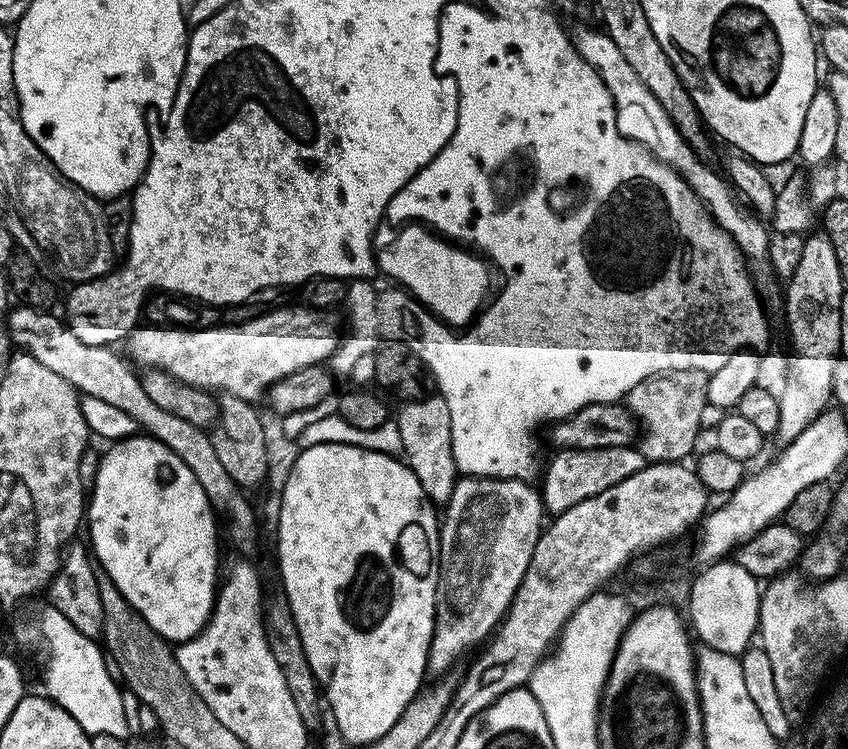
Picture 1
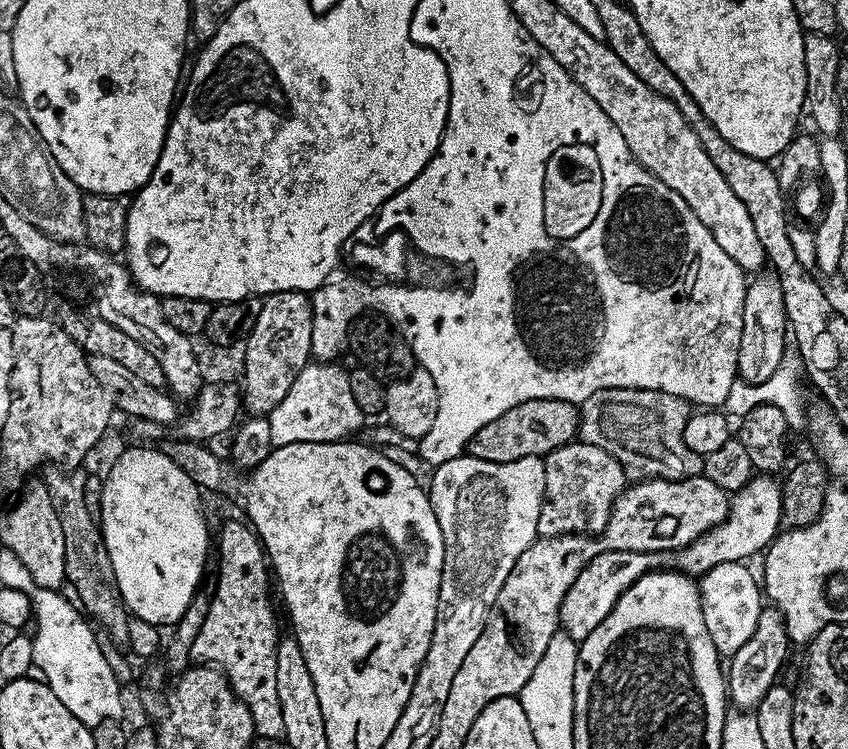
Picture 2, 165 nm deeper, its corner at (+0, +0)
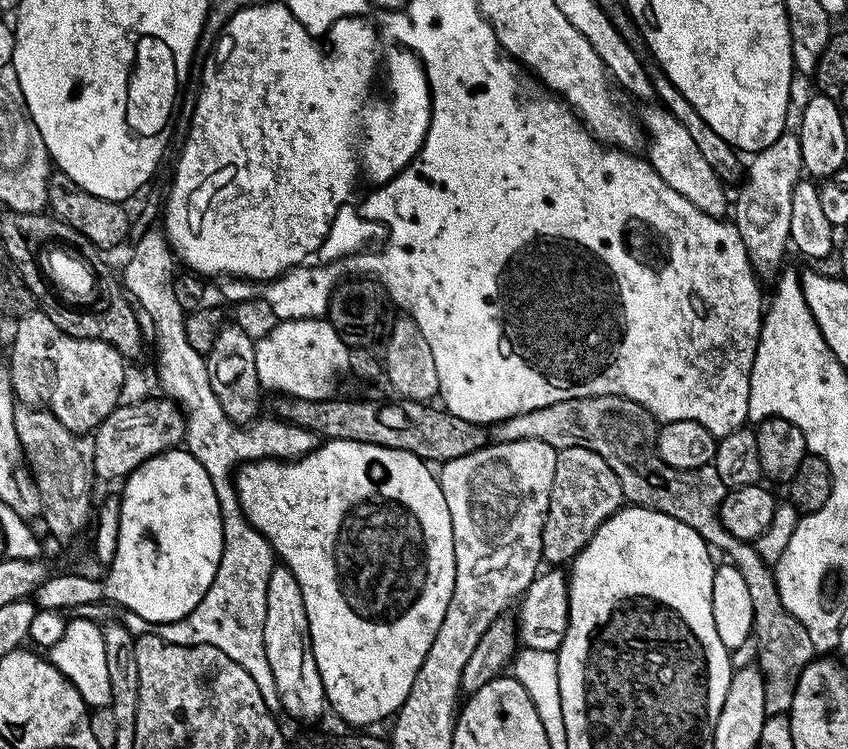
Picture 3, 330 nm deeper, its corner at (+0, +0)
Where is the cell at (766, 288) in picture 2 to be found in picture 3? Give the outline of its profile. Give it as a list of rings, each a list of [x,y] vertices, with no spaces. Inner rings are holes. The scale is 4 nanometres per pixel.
[[[785,130],[778,139],[770,142],[770,146],[755,153],[751,160],[752,165],[749,168],[747,165],[746,175],[739,185],[740,193],[734,196],[734,223],[738,234],[742,234],[742,242],[757,277],[772,282],[782,271],[784,251],[790,248],[790,201],[794,196],[794,186],[804,172],[799,135]]]

